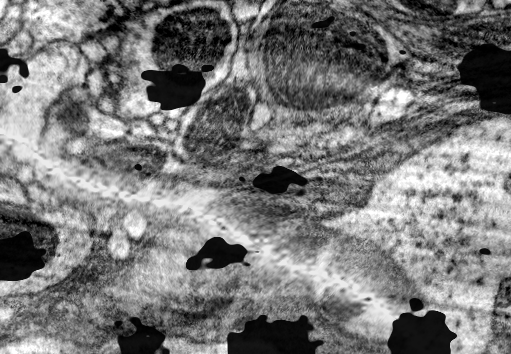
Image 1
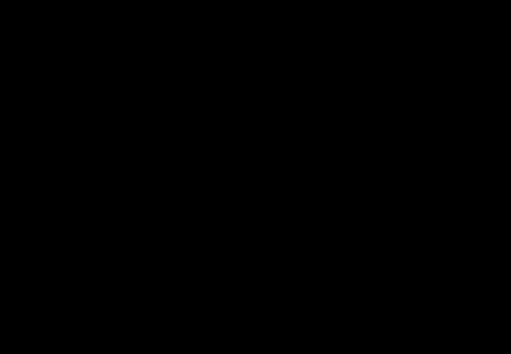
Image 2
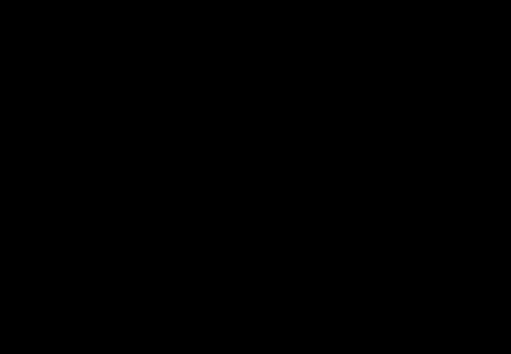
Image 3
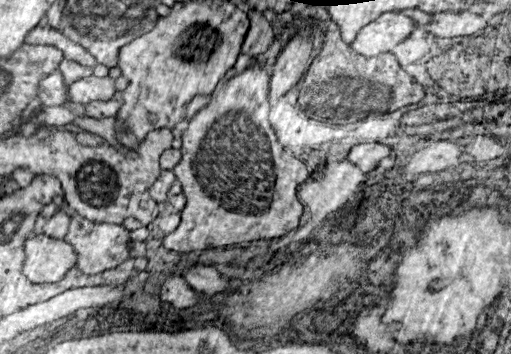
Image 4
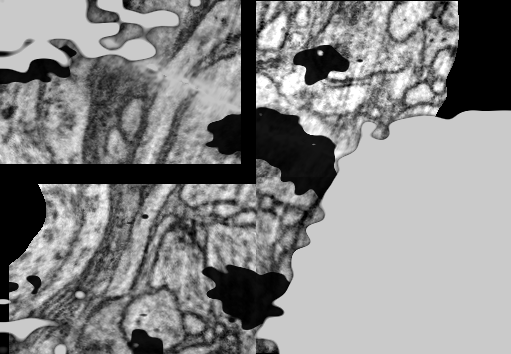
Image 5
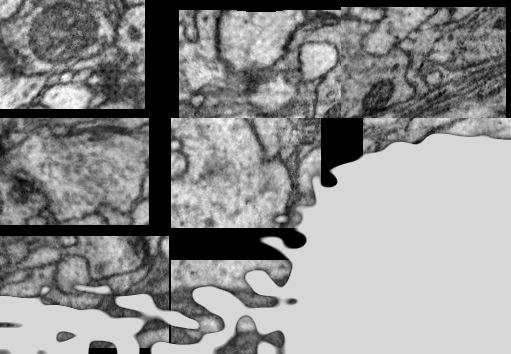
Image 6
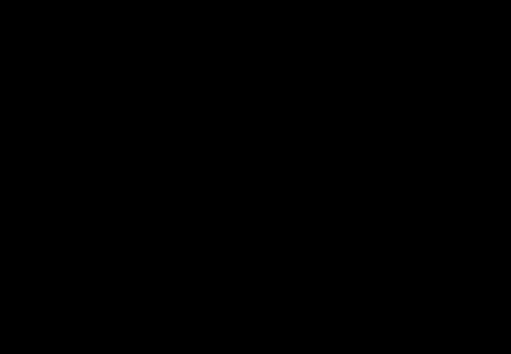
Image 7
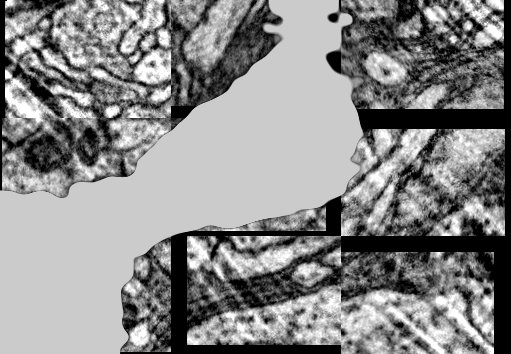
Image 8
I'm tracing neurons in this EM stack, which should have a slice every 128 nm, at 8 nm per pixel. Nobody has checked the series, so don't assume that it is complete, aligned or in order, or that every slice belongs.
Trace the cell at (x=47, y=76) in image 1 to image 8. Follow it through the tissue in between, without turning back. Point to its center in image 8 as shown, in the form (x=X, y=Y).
(x=161, y=66)

